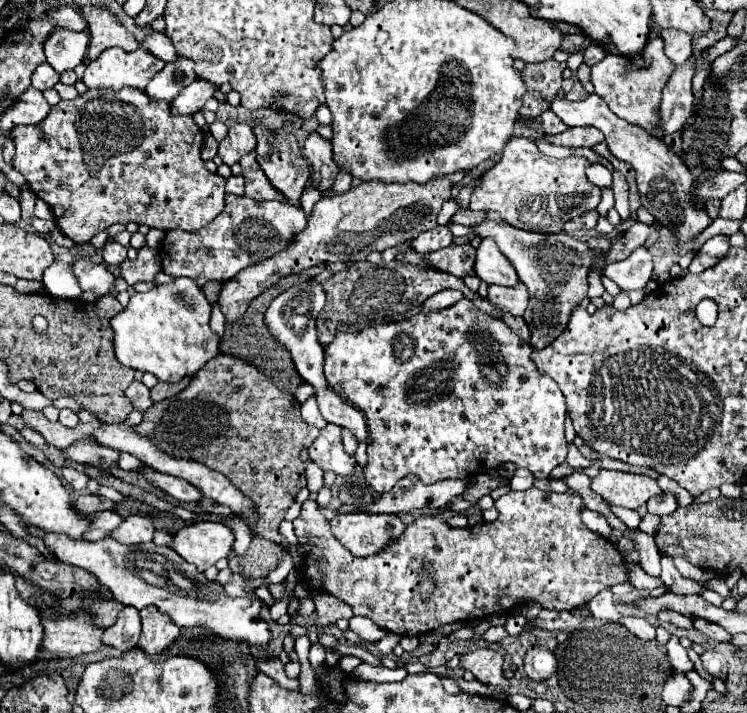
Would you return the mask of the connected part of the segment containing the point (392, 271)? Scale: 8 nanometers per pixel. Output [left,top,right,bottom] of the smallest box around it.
[317,261,481,345]

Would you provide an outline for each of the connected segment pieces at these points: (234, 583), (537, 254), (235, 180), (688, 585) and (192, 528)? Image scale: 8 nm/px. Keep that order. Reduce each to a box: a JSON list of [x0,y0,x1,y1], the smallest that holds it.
[[225,574,265,597],[475,213,591,351],[225,175,245,195],[661,553,703,595],[173,521,233,571]]

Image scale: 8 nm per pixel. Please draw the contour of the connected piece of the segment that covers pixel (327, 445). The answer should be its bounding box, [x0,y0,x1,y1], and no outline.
[309,423,359,475]

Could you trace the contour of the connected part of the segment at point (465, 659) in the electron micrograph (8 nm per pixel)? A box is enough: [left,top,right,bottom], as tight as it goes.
[461,649,509,697]

